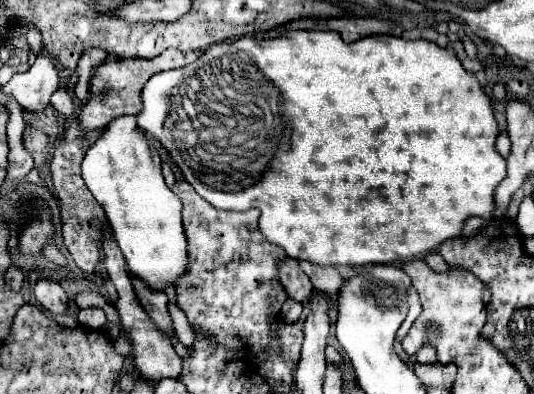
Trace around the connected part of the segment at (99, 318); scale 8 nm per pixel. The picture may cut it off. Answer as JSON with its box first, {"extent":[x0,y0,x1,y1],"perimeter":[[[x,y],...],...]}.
{"extent":[79,307,105,329],"perimeter":[[[87,307],[87,309],[81,309],[79,311],[79,325],[85,325],[85,327],[91,327],[91,329],[99,329],[105,325],[105,311],[99,309],[99,307]]]}

